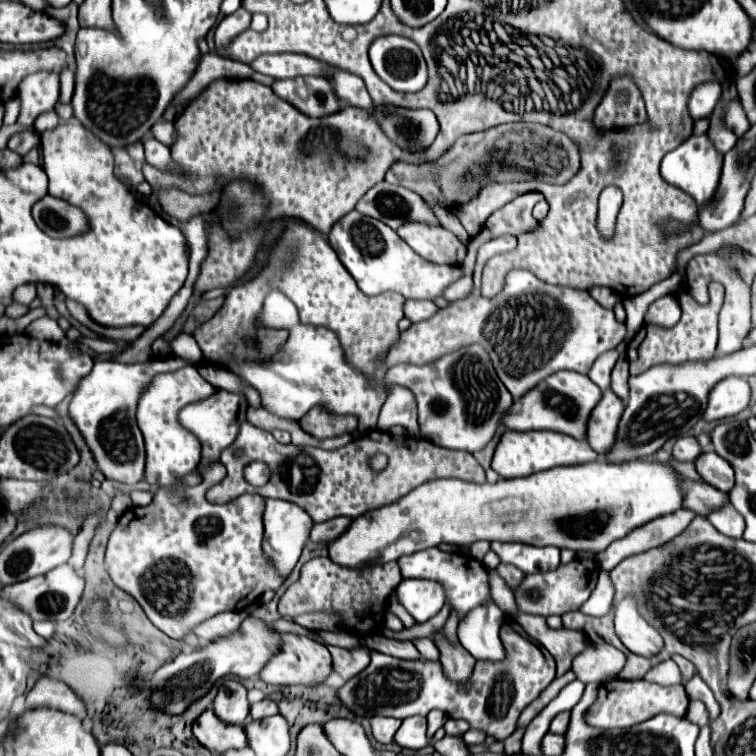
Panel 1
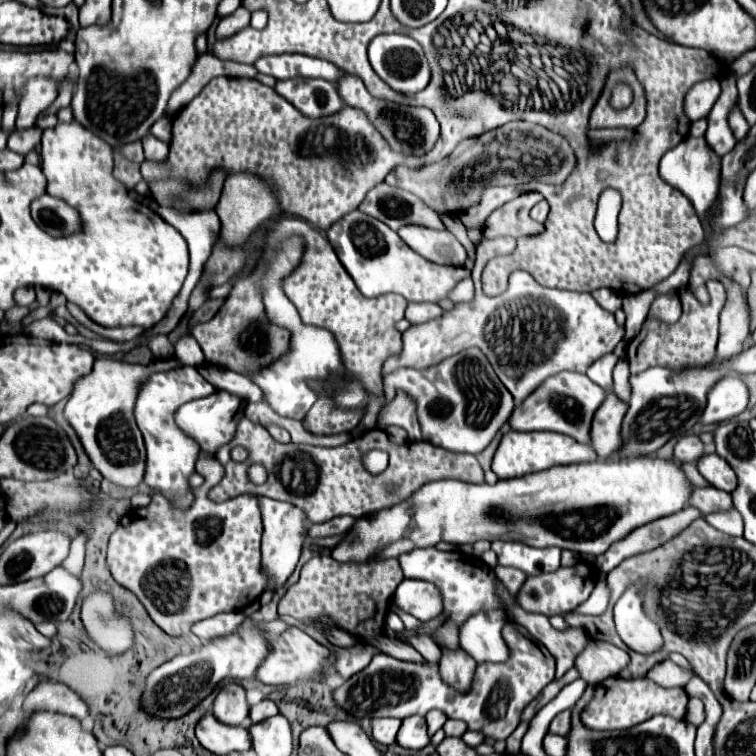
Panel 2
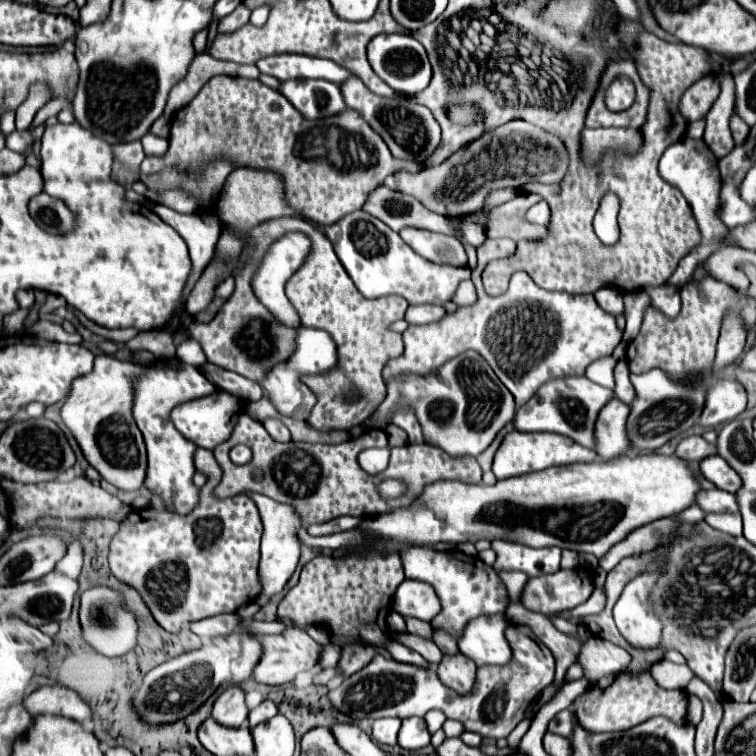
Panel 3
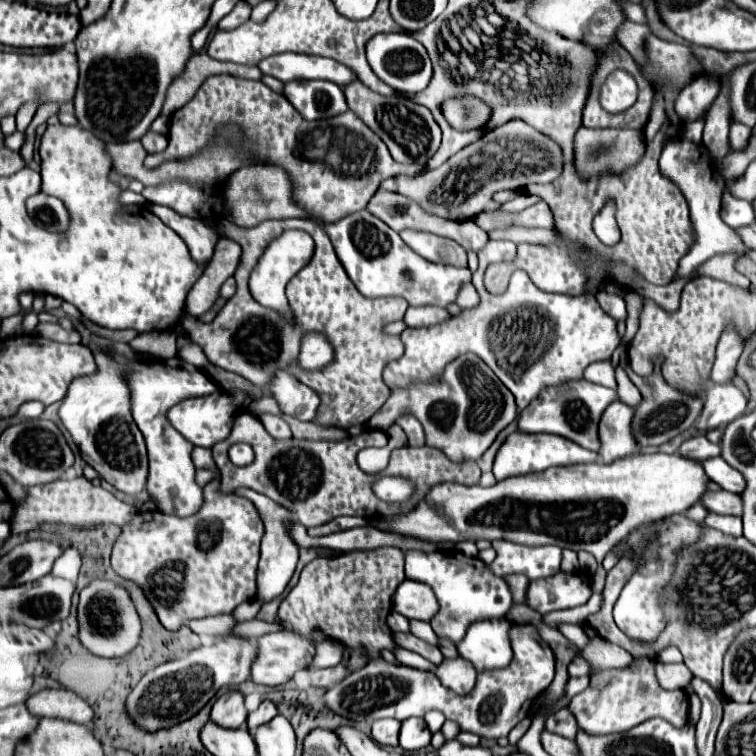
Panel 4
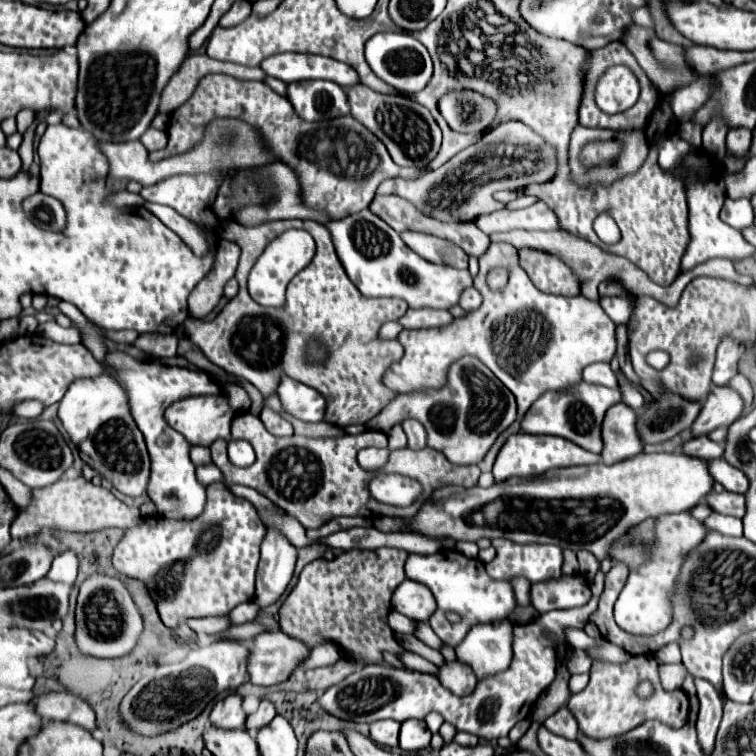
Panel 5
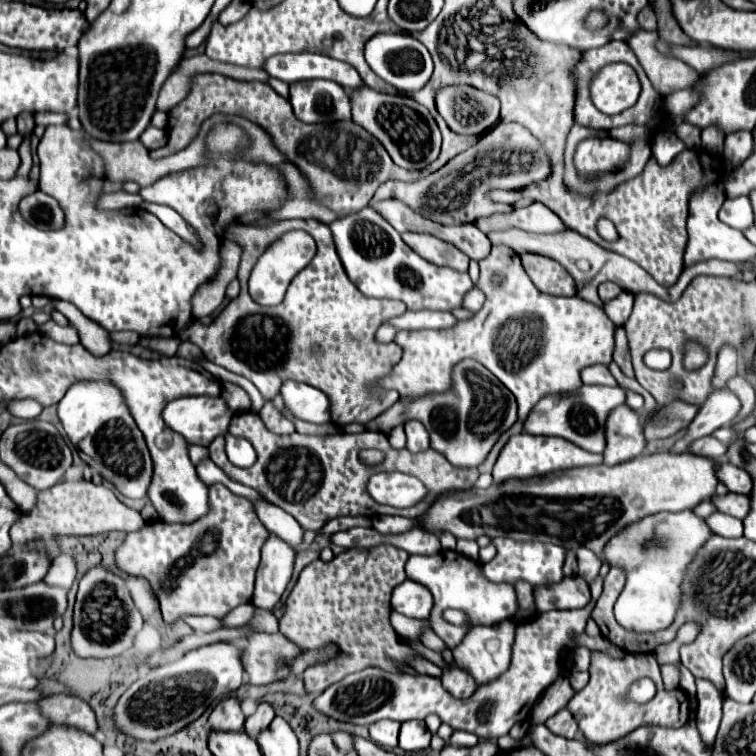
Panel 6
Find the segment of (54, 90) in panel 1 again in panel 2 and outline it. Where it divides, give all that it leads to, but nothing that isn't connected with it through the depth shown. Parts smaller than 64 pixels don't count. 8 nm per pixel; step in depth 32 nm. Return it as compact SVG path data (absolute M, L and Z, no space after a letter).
M34 76L24 84L24 100L20 100L20 110L16 118L18 130L34 126L40 112L48 108L48 102L54 102L58 96L56 84L48 80L48 76Z

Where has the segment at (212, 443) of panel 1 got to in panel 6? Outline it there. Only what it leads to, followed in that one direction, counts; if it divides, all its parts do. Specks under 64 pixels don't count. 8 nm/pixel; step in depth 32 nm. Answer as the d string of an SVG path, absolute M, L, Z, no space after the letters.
M192 396L170 402L164 408L164 420L192 444L208 446L216 436L228 434L232 410L222 396L206 398L206 404L204 396Z

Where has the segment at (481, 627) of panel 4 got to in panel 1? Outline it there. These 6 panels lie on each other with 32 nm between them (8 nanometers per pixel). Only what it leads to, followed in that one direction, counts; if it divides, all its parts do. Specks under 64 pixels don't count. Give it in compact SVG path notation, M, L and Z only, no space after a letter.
M498 606L476 608L476 612L468 614L468 620L460 620L458 640L476 660L502 660L504 646L498 634L502 622L504 614L500 614Z

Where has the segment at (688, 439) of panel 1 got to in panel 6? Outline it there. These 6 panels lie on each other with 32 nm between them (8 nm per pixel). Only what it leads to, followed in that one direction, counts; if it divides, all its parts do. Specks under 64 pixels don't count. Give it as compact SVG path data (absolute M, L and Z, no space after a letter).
M704 436L704 438L700 438L700 440L694 440L692 442L692 448L688 448L688 452L692 452L692 454L696 454L696 456L710 456L710 458L724 458L724 454L726 454L726 444L722 444L722 442L718 442L716 438L712 438L712 436Z

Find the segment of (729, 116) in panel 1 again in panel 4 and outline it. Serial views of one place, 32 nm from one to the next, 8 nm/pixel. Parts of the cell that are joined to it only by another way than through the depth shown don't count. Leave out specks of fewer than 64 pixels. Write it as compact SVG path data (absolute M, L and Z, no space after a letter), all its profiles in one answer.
M736 120L730 122L730 140L736 142L736 150L742 150L744 144L748 144L750 128L744 124L736 124Z

